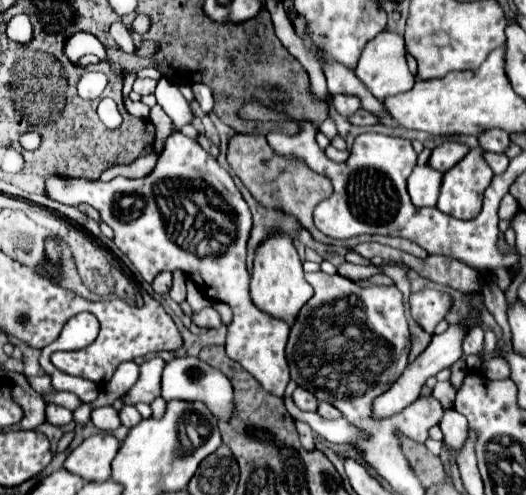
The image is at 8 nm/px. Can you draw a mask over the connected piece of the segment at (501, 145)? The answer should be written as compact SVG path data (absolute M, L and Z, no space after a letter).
M494 128L494 130L482 132L478 136L478 144L486 152L504 152L504 148L510 144L510 136L508 136L508 132Z

